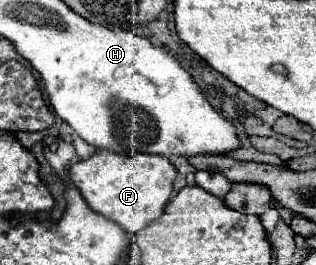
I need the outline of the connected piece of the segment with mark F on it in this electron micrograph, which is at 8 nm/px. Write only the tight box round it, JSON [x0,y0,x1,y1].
[70,151,176,235]

